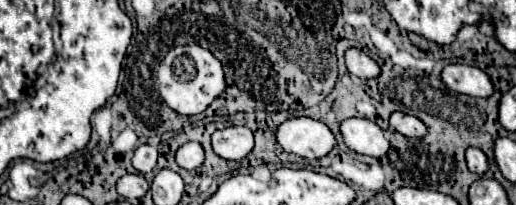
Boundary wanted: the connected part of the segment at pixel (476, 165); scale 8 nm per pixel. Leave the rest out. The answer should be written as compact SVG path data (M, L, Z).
M469 148L469 150L465 152L465 158L467 158L469 170L477 172L479 176L483 176L483 174L489 170L489 162L487 162L487 156L483 154L483 150L479 150L479 148Z

